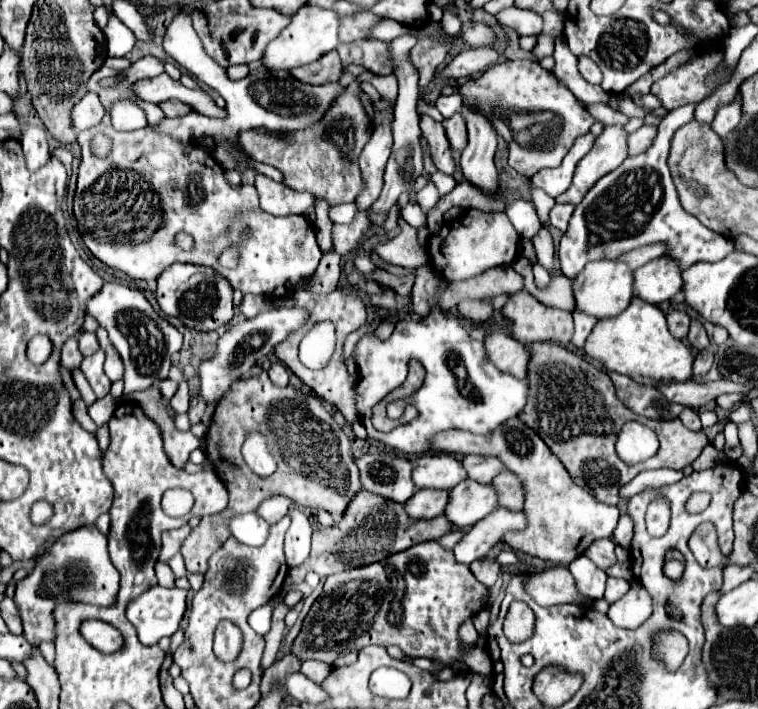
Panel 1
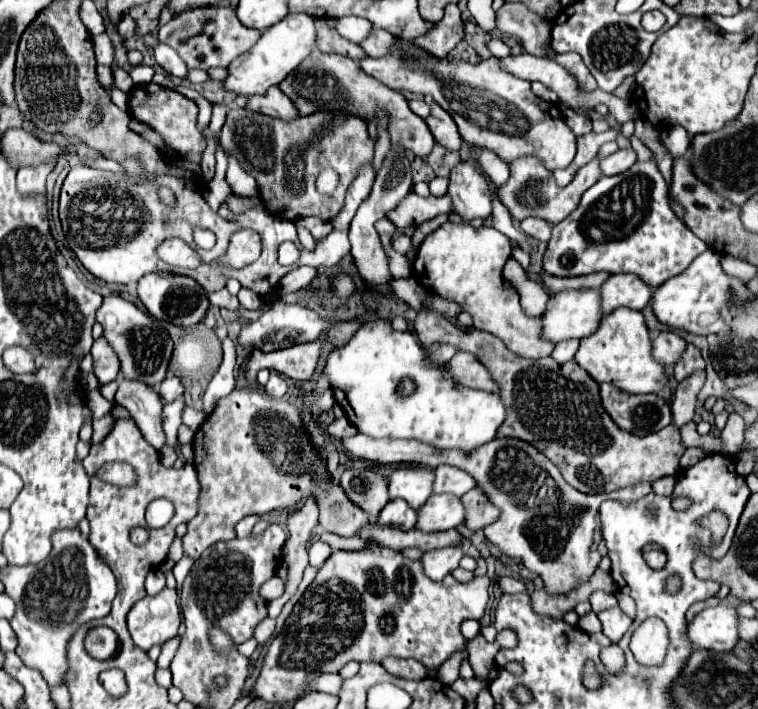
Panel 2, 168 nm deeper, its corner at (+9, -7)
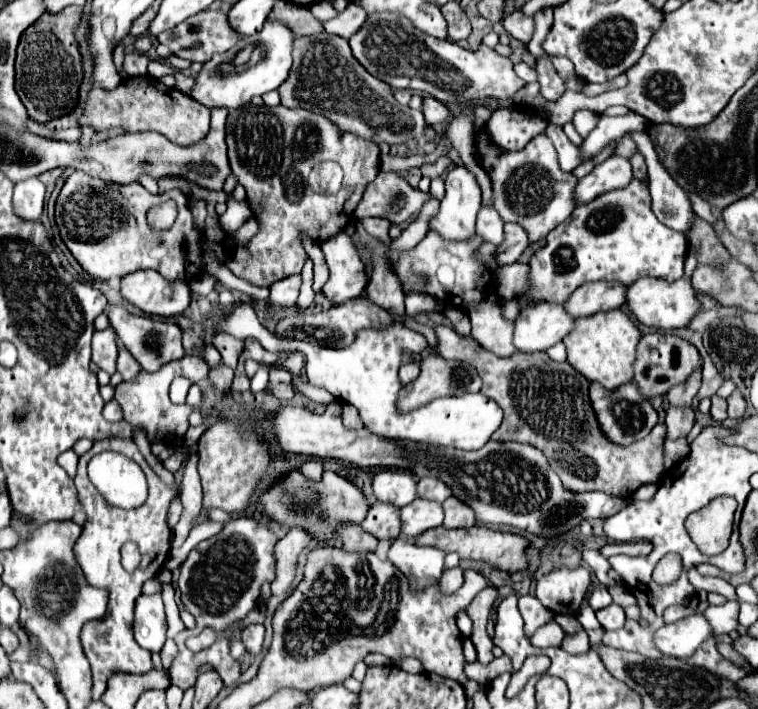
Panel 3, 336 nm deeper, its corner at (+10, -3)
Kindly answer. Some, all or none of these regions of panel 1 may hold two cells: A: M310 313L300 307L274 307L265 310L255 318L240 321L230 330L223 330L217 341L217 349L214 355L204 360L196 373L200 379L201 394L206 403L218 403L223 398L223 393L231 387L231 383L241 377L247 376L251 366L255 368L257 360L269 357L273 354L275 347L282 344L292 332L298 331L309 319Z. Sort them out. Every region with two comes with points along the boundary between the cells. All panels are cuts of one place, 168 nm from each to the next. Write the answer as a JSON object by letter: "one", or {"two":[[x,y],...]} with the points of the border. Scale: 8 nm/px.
{"A":"one"}

